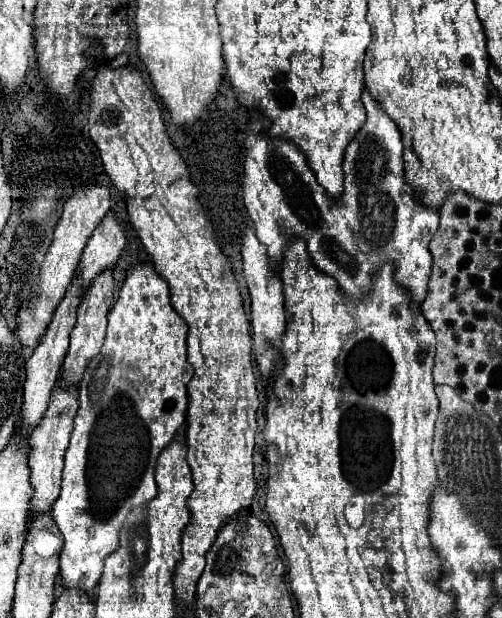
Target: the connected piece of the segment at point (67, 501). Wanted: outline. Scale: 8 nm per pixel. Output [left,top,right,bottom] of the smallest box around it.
[52,264,194,594]

